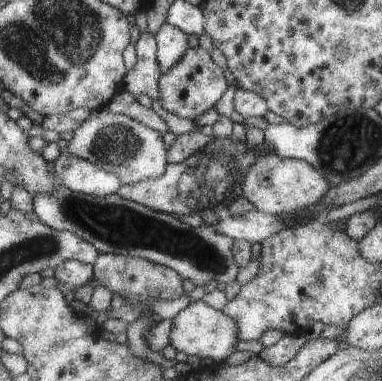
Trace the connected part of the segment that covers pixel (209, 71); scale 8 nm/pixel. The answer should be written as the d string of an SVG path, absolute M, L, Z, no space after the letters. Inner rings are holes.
M199 45L194 48L189 47L185 55L169 71L161 73L159 81L157 81L160 93L158 100L161 101L165 111L169 111L177 117L195 121L199 115L204 115L207 109L215 108L215 103L227 91L229 85L225 80L224 72L224 68L211 58L208 50Z

